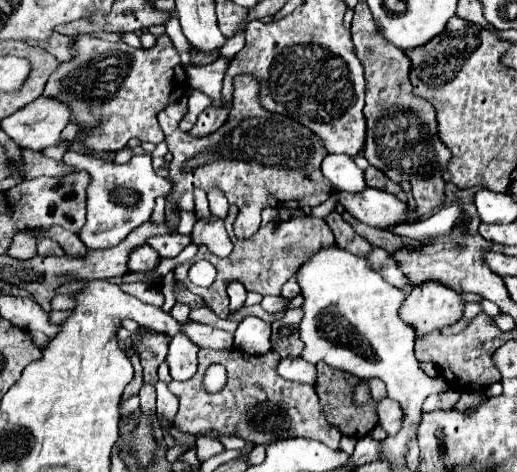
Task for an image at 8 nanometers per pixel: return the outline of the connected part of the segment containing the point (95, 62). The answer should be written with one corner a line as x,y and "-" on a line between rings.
166,34
150,50
136,50
126,42
106,42
96,36
78,36
72,40
70,52
72,60
58,64
42,96
56,98
72,108
70,122
78,124
78,132
88,132
84,146
98,152
118,152
130,138
152,144
164,140
156,116
178,96
184,96
188,88
180,56

